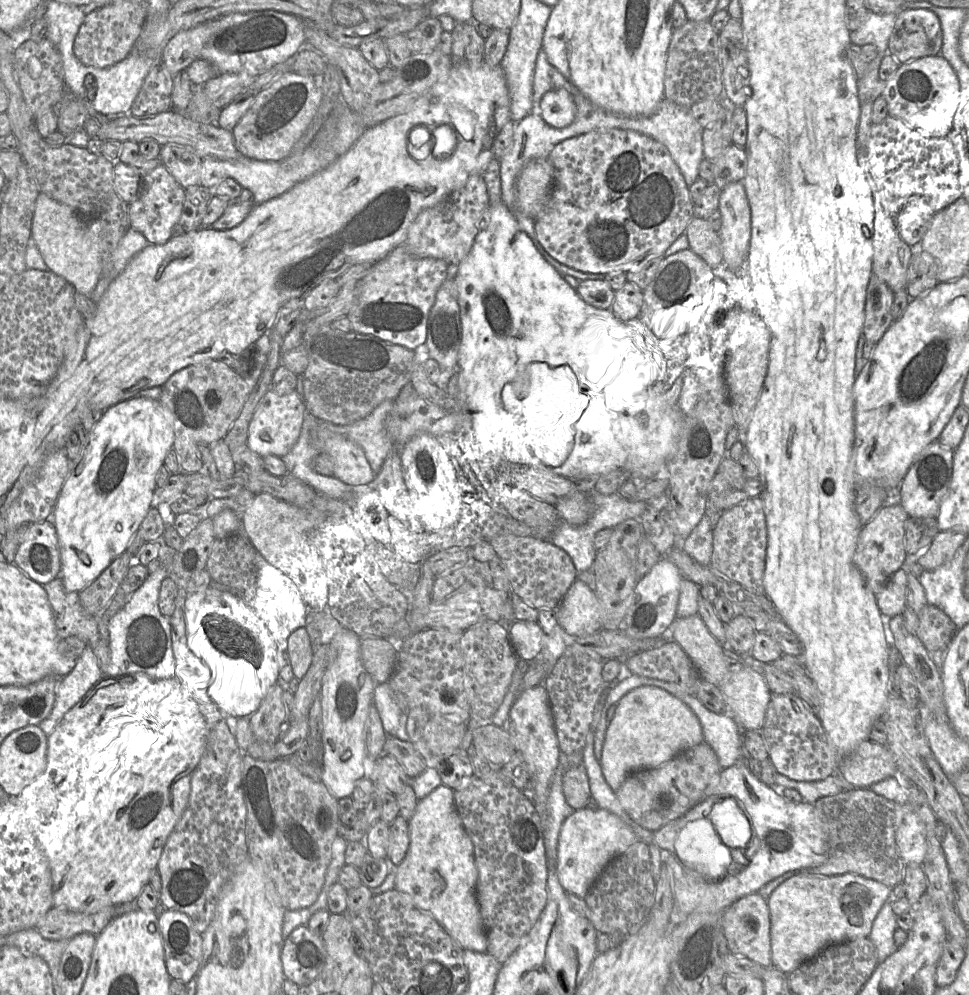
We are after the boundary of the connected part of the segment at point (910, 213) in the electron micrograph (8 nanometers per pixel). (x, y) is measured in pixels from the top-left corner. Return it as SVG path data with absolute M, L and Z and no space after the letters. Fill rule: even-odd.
M913 194L905 198L905 203L894 217L899 234L912 248L920 245L927 223L934 215L934 209L921 195Z

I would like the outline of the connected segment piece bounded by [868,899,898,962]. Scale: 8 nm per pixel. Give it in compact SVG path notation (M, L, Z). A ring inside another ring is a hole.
M889 899L882 905L873 921L868 937L876 947L879 962L884 961L888 956L898 950L893 938L894 932L898 928L896 917Z

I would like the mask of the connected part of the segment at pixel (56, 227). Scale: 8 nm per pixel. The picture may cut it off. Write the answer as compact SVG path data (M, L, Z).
M45 193L36 199L32 238L50 271L70 282L76 292L88 297L102 277L103 226L73 208L59 203Z

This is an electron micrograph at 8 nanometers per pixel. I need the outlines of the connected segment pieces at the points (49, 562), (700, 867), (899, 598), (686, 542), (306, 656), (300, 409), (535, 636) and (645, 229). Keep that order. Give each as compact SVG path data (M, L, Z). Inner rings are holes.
M52 520L29 525L23 534L13 563L41 585L60 576L60 543Z
M708 818L691 821L680 830L675 855L709 880L726 876L732 861L730 849L722 843Z
M904 568L896 571L876 595L876 602L884 618L900 615L906 608L907 574Z
M705 513L691 533L678 544L702 566L710 566L712 555L712 529L715 516Z
M297 626L284 633L286 651L290 666L296 678L300 678L308 669L312 658L312 645L306 629Z
M269 391L250 425L247 445L255 454L264 459L268 456L285 457L297 443L308 413L303 395L297 392L288 395L278 395Z
M513 621L508 636L516 656L525 661L534 660L544 644L544 632L533 621Z
M598 130L563 140L548 159L554 169L553 187L545 209L534 220L534 229L540 244L560 264L610 278L664 260L688 241L694 203L689 186L662 143L633 130Z

